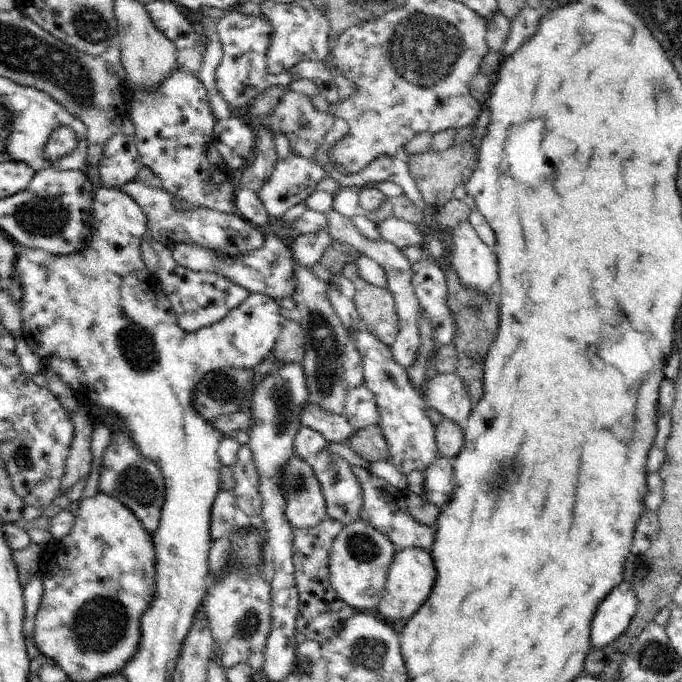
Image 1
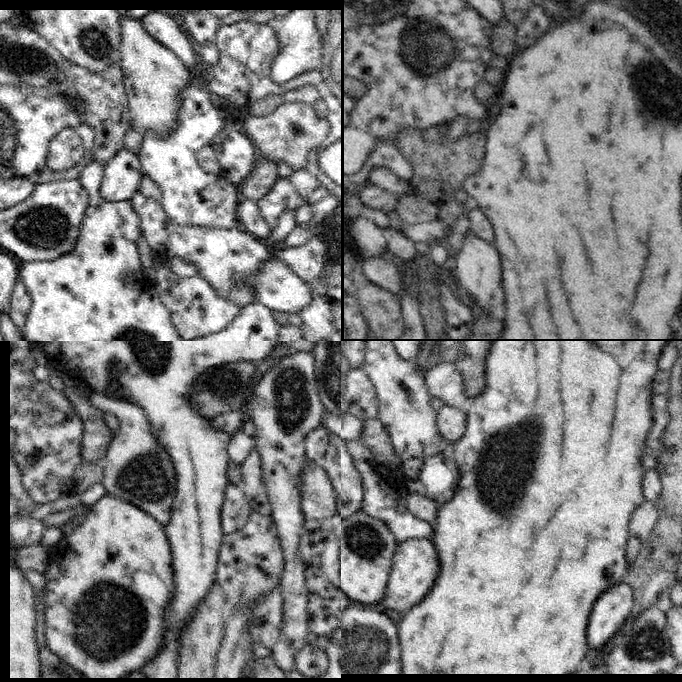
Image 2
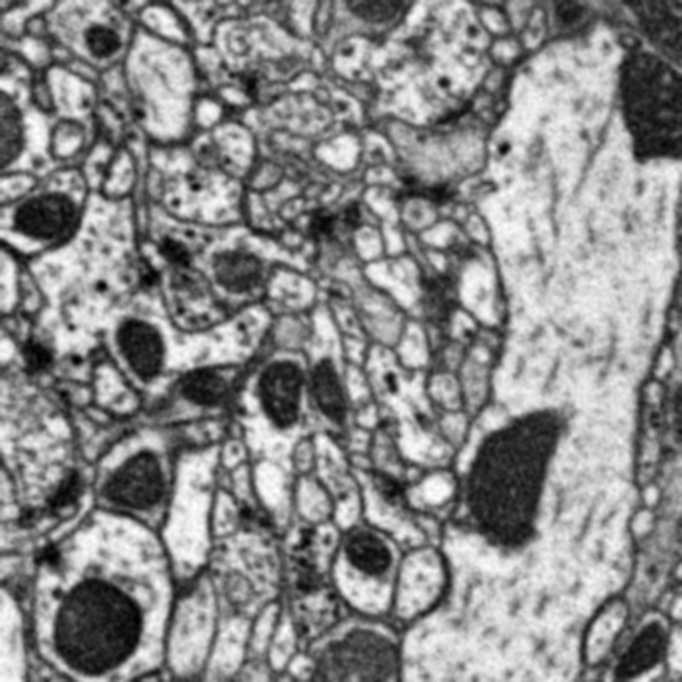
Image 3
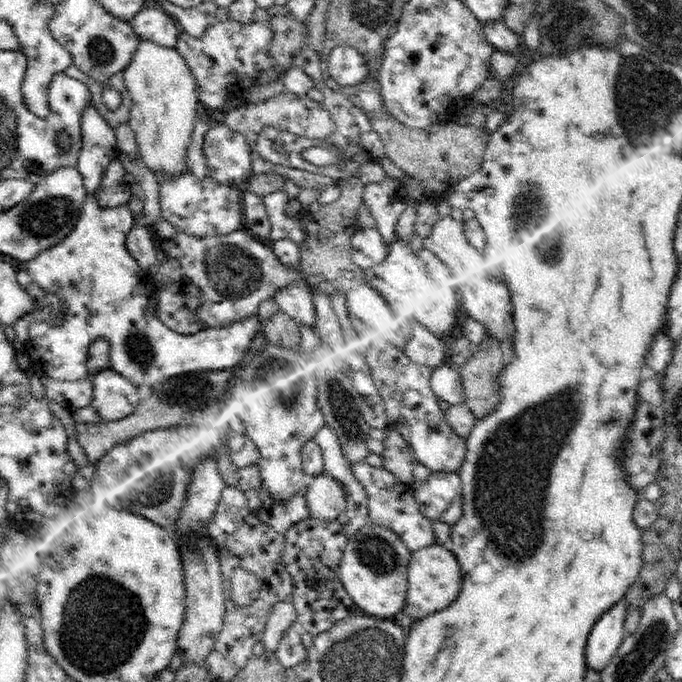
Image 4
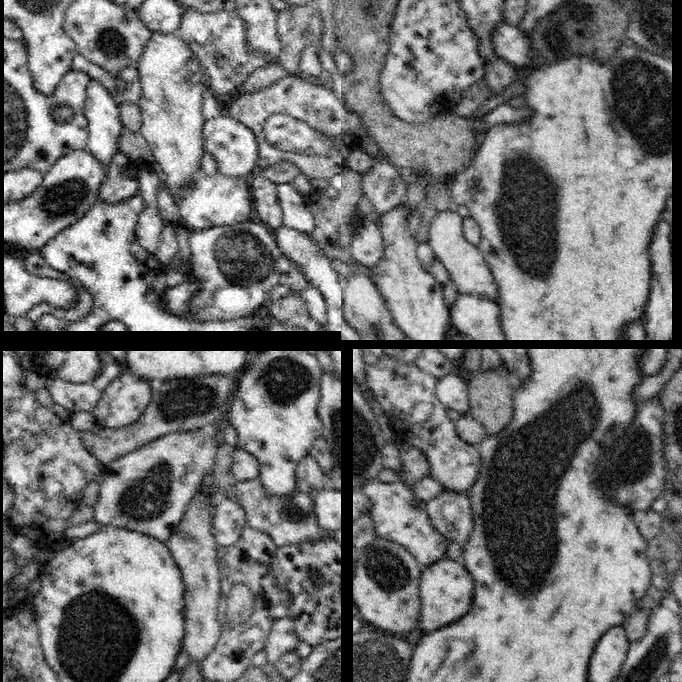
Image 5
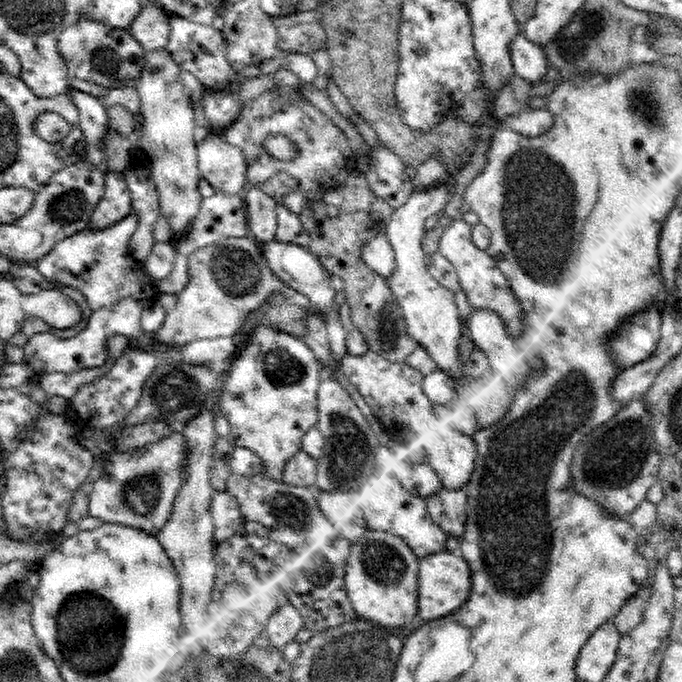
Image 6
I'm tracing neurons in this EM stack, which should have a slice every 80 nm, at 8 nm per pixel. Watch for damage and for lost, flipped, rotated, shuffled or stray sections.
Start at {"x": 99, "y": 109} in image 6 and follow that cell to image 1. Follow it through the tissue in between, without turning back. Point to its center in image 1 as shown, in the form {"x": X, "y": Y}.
{"x": 98, "y": 317}

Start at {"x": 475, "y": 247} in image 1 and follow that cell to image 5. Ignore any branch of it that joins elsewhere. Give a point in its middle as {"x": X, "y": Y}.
{"x": 480, "y": 319}

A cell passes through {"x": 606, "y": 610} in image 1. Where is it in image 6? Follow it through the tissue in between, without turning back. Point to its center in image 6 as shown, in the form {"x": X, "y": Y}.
{"x": 598, "y": 654}

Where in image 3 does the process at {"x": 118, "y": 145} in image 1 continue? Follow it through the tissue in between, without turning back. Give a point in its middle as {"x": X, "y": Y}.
{"x": 121, "y": 179}

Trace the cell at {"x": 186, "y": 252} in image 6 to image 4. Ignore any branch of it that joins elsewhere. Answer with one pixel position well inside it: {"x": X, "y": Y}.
{"x": 201, "y": 207}

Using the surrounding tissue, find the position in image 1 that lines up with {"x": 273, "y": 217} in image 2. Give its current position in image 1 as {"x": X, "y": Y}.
{"x": 274, "y": 208}

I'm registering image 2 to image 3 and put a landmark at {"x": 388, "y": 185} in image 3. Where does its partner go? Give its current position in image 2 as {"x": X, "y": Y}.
{"x": 390, "y": 183}

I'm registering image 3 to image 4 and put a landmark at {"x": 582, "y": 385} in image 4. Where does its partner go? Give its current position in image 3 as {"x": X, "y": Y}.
{"x": 577, "y": 388}

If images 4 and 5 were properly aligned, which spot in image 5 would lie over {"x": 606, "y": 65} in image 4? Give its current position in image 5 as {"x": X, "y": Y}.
{"x": 600, "y": 61}

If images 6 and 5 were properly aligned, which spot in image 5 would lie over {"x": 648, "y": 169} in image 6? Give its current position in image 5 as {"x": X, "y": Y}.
{"x": 640, "y": 164}

